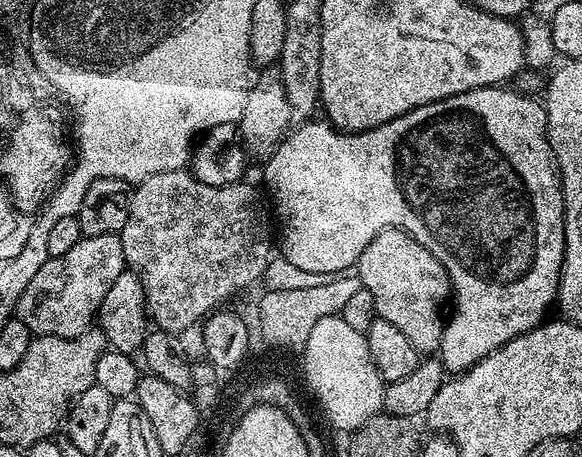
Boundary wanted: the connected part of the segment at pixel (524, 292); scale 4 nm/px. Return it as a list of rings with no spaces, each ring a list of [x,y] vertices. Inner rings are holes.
[[[493,86],[490,88],[475,88],[469,92],[462,94],[454,94],[450,98],[442,98],[438,102],[430,102],[426,106],[418,106],[414,110],[410,110],[406,114],[402,114],[398,118],[394,118],[390,122],[386,122],[377,128],[371,128],[365,132],[341,132],[340,129],[329,124],[327,119],[317,118],[309,119],[307,122],[301,123],[300,128],[293,127],[291,131],[281,140],[280,145],[272,151],[272,155],[263,161],[264,164],[264,184],[268,187],[267,199],[272,199],[271,207],[274,209],[274,216],[280,219],[280,232],[278,228],[278,248],[282,255],[286,258],[286,262],[290,262],[290,266],[294,266],[298,270],[310,270],[310,274],[322,274],[327,277],[329,274],[338,274],[342,270],[353,267],[359,261],[360,256],[366,250],[366,246],[370,246],[370,242],[379,232],[384,232],[388,228],[397,228],[402,230],[410,238],[414,238],[414,242],[418,242],[430,254],[434,254],[434,258],[438,258],[438,262],[442,262],[442,266],[448,272],[448,281],[452,284],[452,292],[454,293],[454,303],[451,305],[452,317],[447,317],[444,333],[442,334],[442,342],[438,359],[444,363],[445,373],[459,374],[470,370],[470,366],[474,366],[478,362],[482,362],[482,358],[489,356],[494,350],[498,350],[506,342],[510,342],[514,338],[518,338],[522,334],[526,334],[532,328],[537,328],[539,324],[545,323],[546,317],[549,315],[548,307],[556,304],[556,295],[558,294],[558,286],[560,285],[560,271],[562,270],[562,262],[564,261],[564,191],[560,185],[560,167],[556,164],[556,155],[552,152],[552,147],[548,141],[548,112],[544,109],[543,103],[532,94],[525,94],[519,90],[511,92],[508,86]]]

